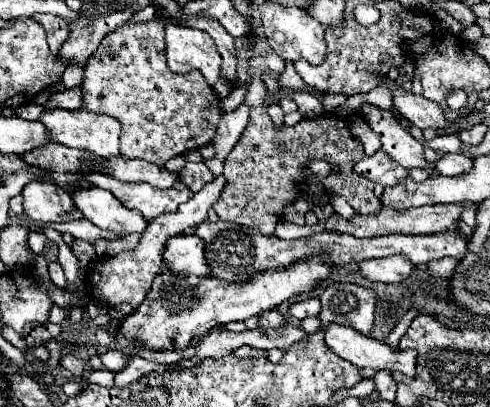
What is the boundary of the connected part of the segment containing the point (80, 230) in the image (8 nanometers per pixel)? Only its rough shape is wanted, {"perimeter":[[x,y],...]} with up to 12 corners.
{"perimeter":[[85,218],[67,223],[39,225],[91,244],[101,238],[114,241],[117,234],[99,229]]}

